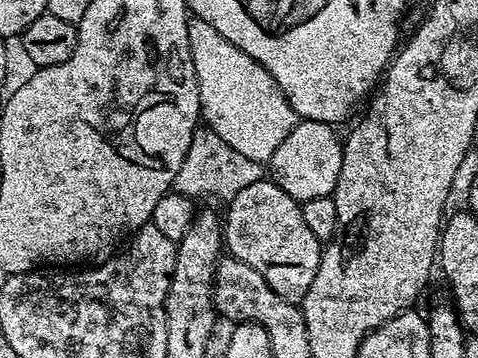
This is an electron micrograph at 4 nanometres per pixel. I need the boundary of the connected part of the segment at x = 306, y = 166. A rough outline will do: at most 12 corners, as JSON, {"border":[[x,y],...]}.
{"border":[[297,120],[266,162],[299,202],[331,197],[344,154],[324,121]]}

